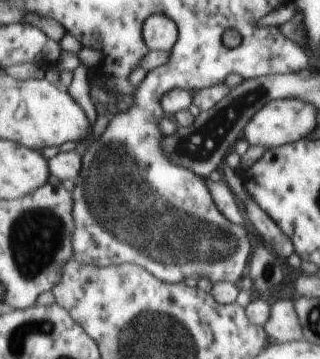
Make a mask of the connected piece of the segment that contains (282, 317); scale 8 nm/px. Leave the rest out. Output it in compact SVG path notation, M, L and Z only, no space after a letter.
M275 301L269 307L267 322L262 326L270 343L295 342L302 339L292 301Z

